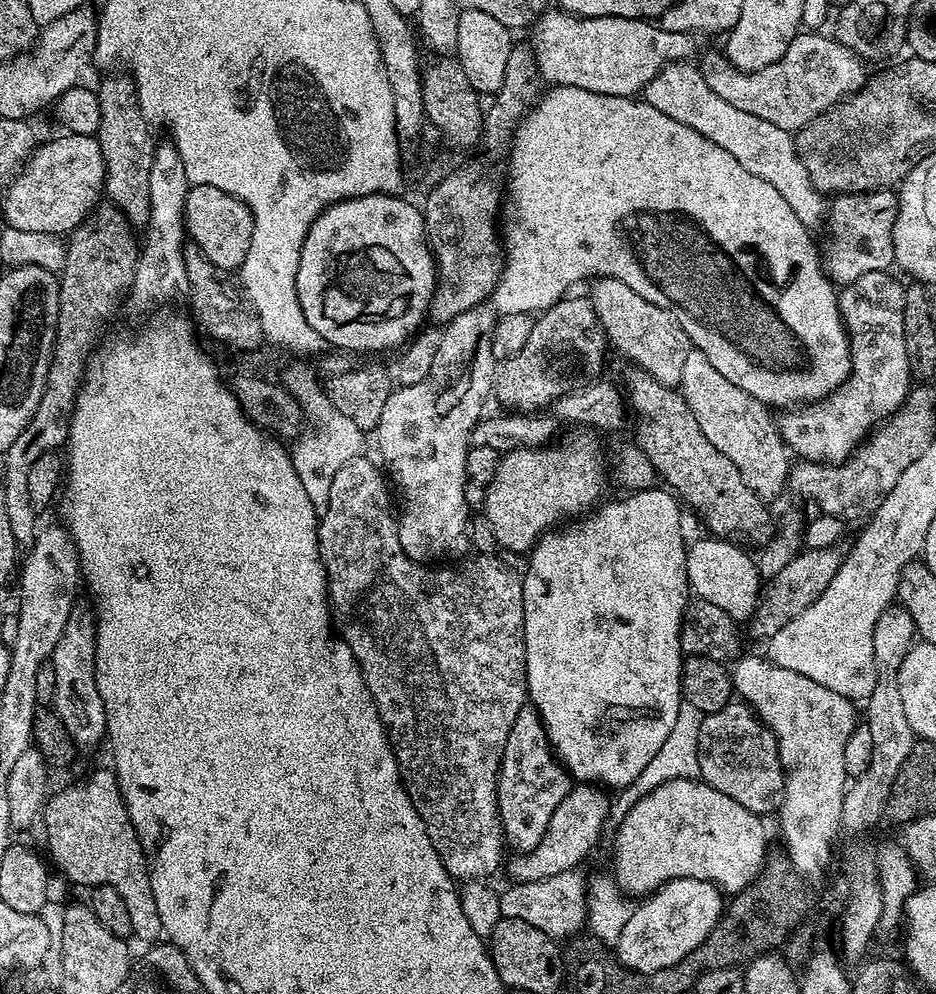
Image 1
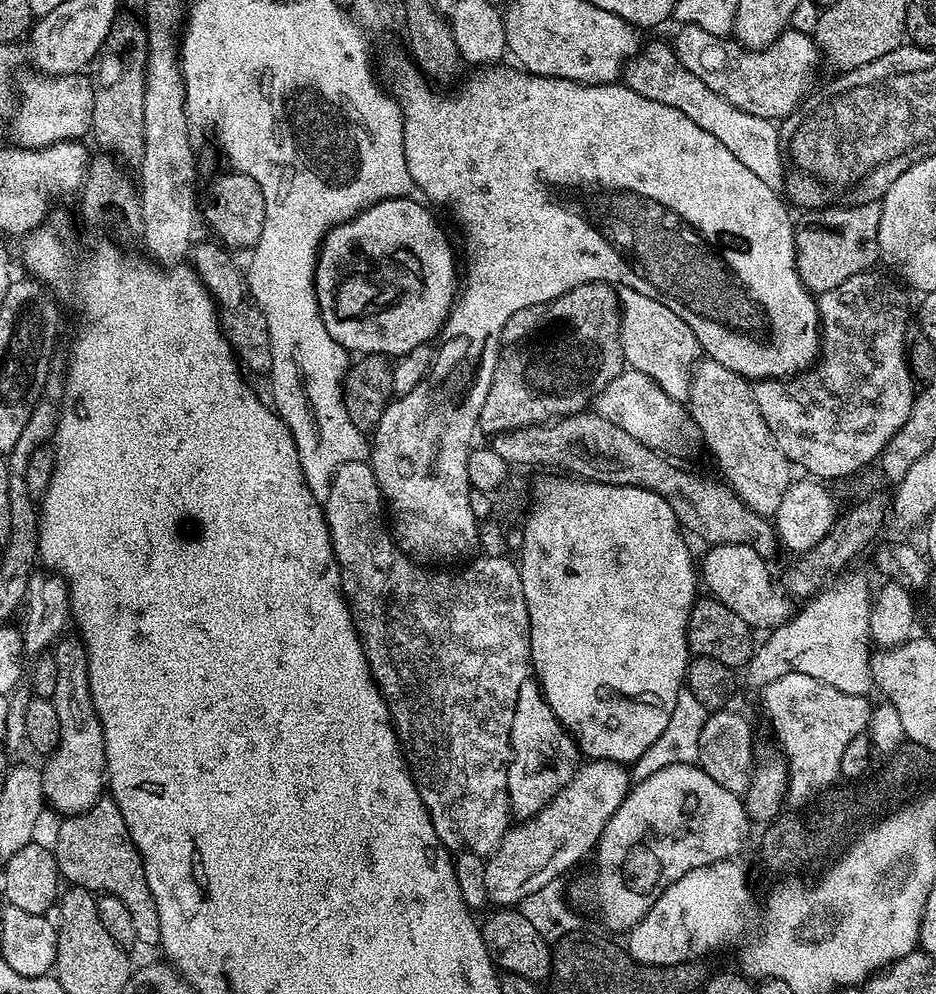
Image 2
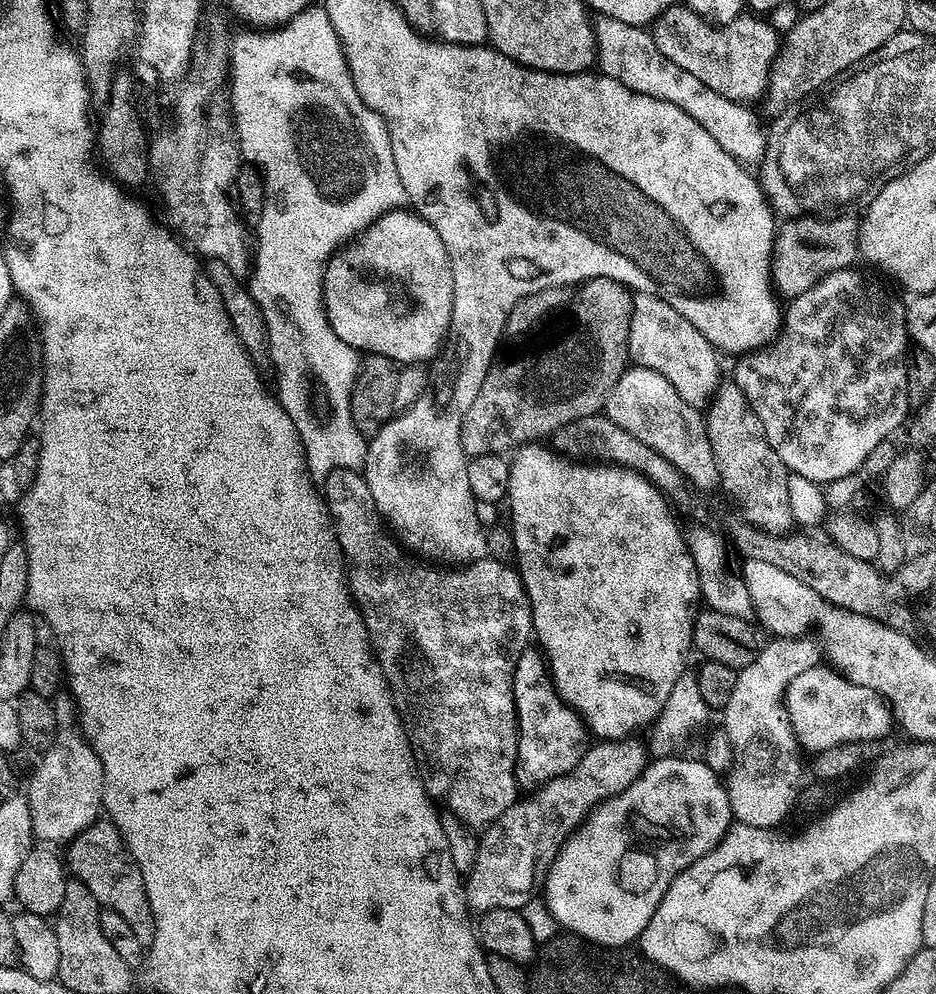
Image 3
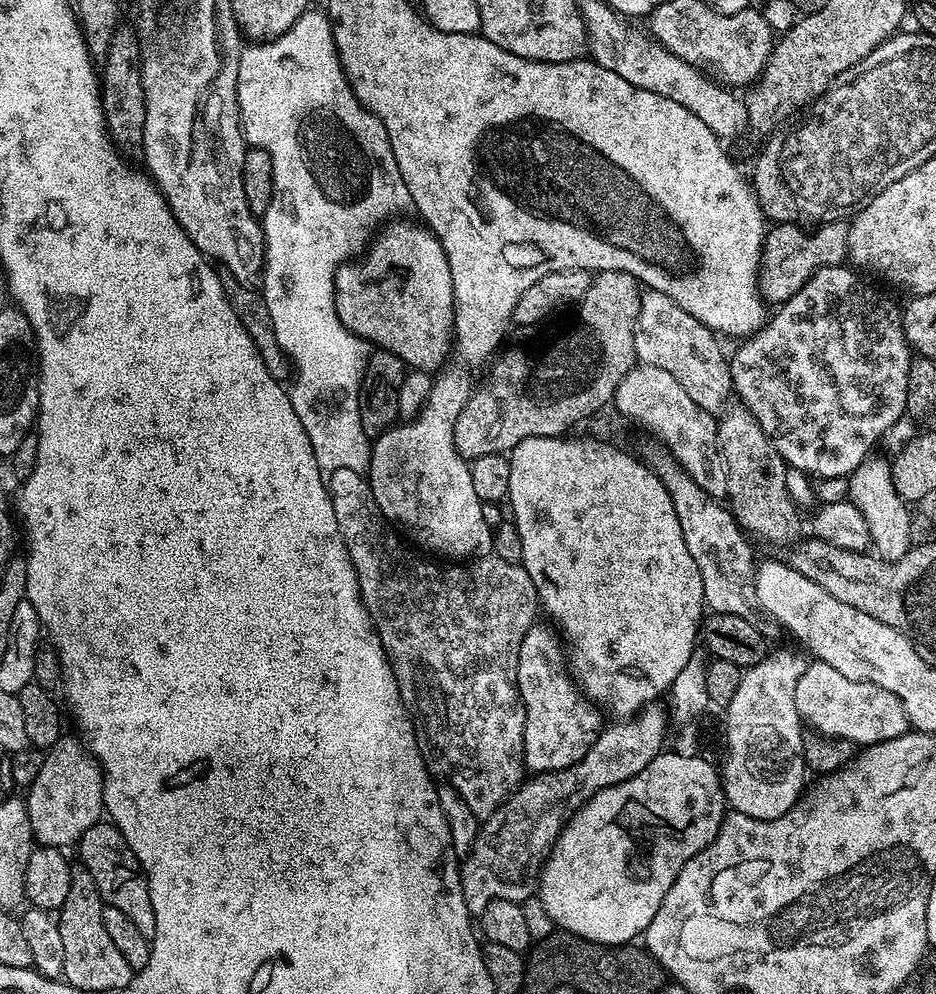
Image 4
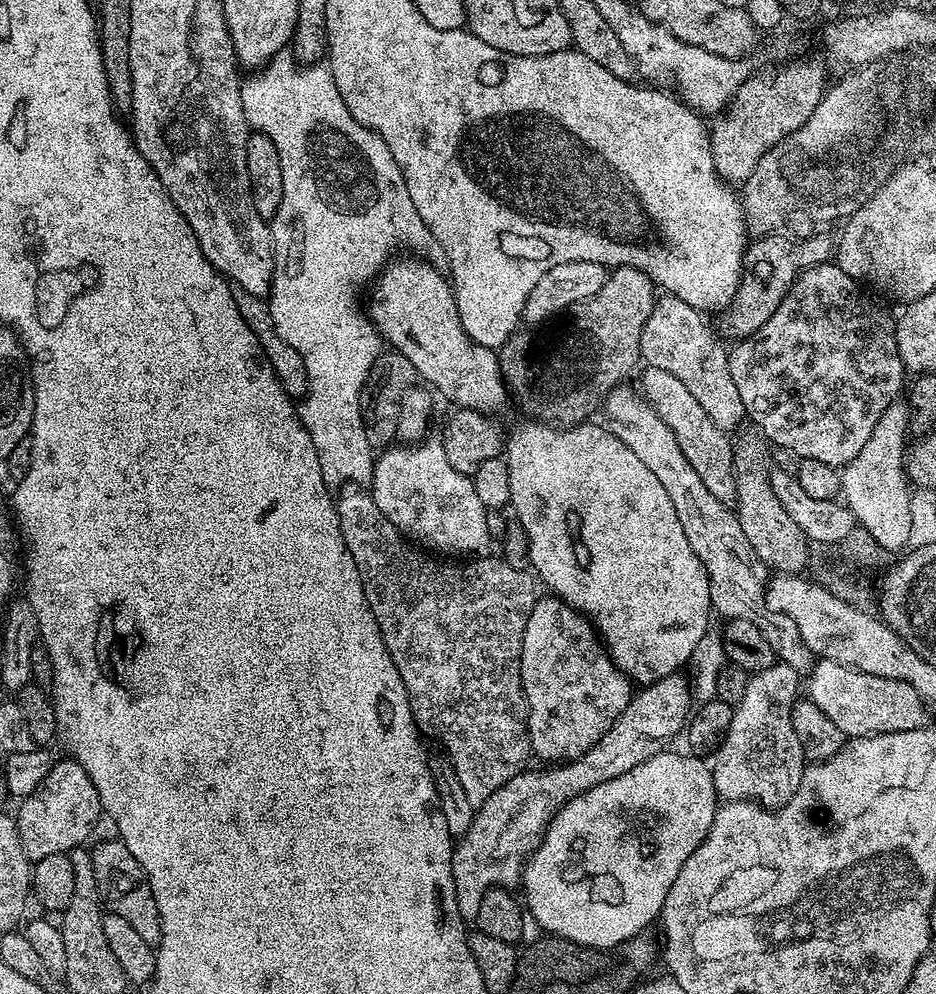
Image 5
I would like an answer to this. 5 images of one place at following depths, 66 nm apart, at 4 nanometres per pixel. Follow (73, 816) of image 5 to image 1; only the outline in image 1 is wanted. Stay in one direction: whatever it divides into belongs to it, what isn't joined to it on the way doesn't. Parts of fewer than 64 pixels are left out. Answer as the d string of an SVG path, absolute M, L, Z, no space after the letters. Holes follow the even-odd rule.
M78 602L73 606L66 630L54 646L54 698L52 704L56 717L66 726L72 741L81 749L92 748L103 741L108 734L106 706L102 706L102 694L98 694L96 681L96 617L91 603Z

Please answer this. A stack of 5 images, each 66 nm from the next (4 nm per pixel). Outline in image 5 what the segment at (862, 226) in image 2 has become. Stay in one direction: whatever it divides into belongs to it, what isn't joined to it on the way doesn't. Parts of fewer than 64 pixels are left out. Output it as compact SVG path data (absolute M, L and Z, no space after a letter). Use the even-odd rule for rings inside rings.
M773 234L753 239L744 249L744 269L740 272L740 285L734 294L732 303L723 309L724 328L733 336L733 341L745 340L750 334L754 334L764 325L766 318L778 310L778 302L790 290L792 283L799 277L800 273L807 268L831 261L834 256L834 240L828 234L817 234L803 238L793 238L788 234Z

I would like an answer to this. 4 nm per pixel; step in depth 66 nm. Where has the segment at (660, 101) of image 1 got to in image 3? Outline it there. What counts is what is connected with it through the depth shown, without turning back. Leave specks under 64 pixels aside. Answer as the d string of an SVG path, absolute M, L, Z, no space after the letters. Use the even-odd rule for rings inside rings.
M600 16L594 27L598 68L603 75L622 82L622 86L630 86L630 90L638 94L650 94L650 98L662 98L662 102L671 102L678 106L678 110L686 110L686 114L690 114L690 118L694 118L694 122L698 122L698 126L702 126L702 130L706 130L726 154L745 166L760 164L768 145L768 134L748 104L722 98L722 94L710 90L710 86L694 78L694 74L682 70L682 66L674 66L674 62L658 50L647 27L618 22L609 16Z

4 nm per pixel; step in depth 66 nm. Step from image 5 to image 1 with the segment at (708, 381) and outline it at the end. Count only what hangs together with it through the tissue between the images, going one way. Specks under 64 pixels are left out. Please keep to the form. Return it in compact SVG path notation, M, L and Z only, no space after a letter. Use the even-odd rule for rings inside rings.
M601 276L591 281L590 287L590 299L609 345L615 351L617 348L629 360L629 365L646 370L646 374L658 382L679 385L690 341L677 320L666 310L654 306L654 302L646 302L642 294L634 294L634 290L630 290L626 282L618 282L618 278Z

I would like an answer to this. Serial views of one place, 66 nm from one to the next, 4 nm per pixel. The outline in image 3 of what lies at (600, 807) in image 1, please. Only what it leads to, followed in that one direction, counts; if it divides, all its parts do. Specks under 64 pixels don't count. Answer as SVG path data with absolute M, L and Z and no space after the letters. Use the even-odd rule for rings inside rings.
M639 739L607 740L596 742L589 747L588 752L566 774L554 778L550 783L537 789L529 798L517 799L510 805L506 814L502 814L495 825L479 837L478 862L474 864L474 870L466 874L466 895L468 907L473 913L483 914L495 908L523 909L528 902L543 889L544 880L552 869L553 862L558 858L561 848L570 837L591 817L596 807L612 796L622 794L626 786L630 786L643 774L650 757L643 743Z

